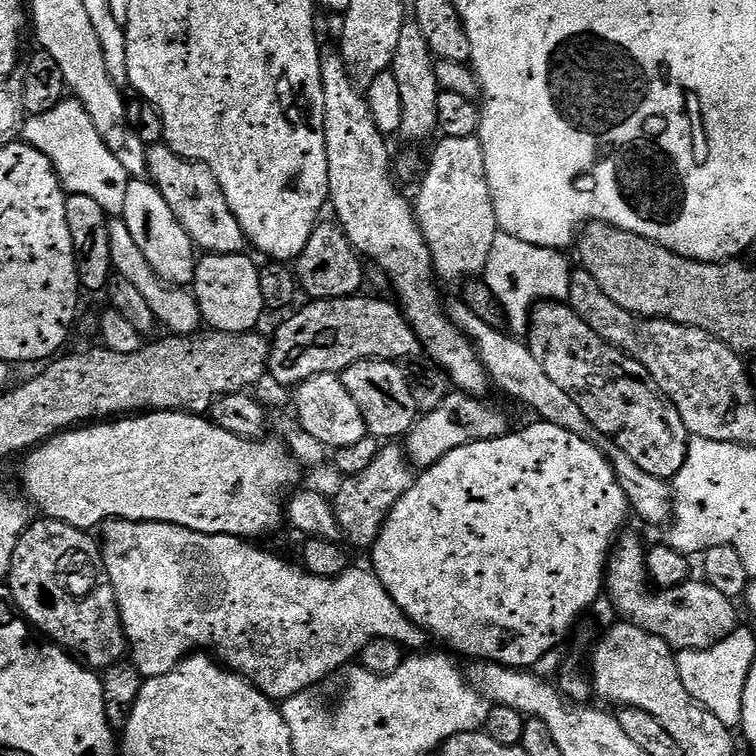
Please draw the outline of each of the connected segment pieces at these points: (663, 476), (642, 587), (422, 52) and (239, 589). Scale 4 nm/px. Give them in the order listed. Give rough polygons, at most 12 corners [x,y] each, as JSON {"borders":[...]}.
{"borders":[[[564,302],[526,343],[589,425],[650,474],[690,433],[657,377]],[[619,537],[606,596],[673,650],[736,631],[737,601],[692,578],[648,589],[644,544]],[[405,19],[390,69],[401,137],[437,135],[437,61]],[[113,520],[130,664],[216,647],[273,702],[424,629],[375,571]]]}

